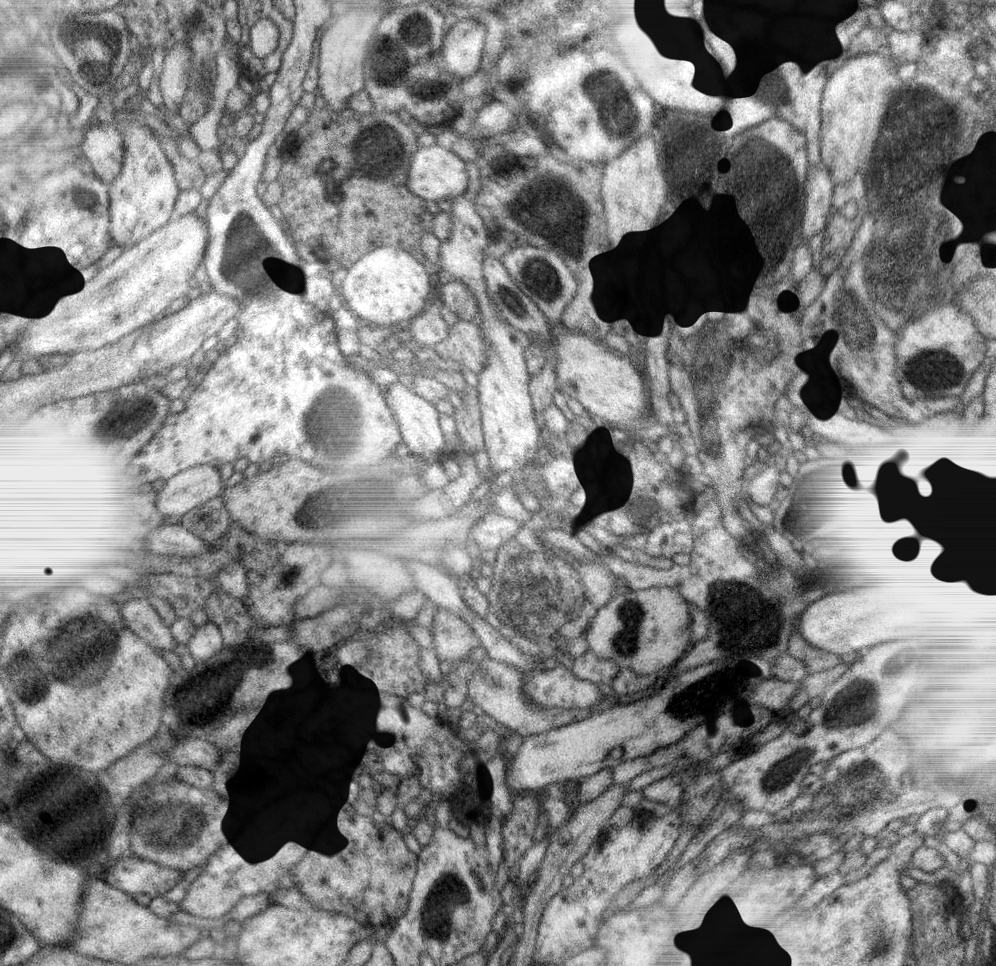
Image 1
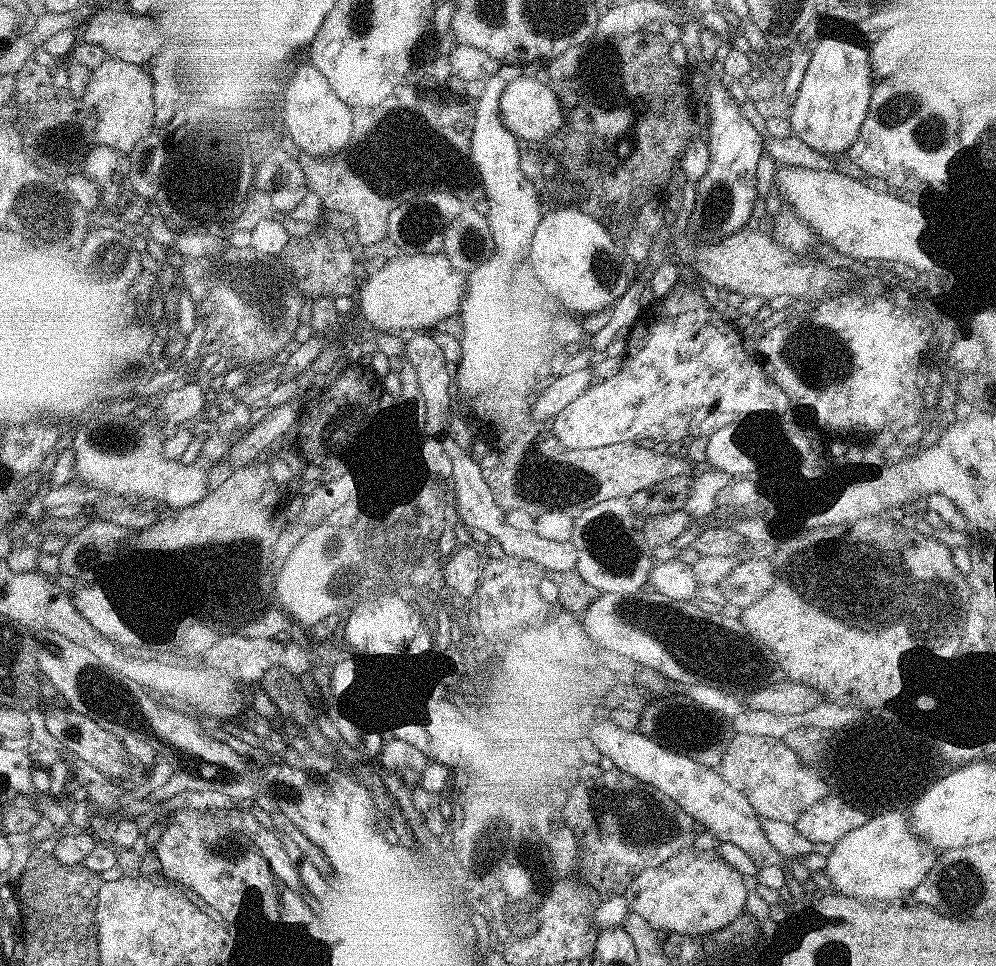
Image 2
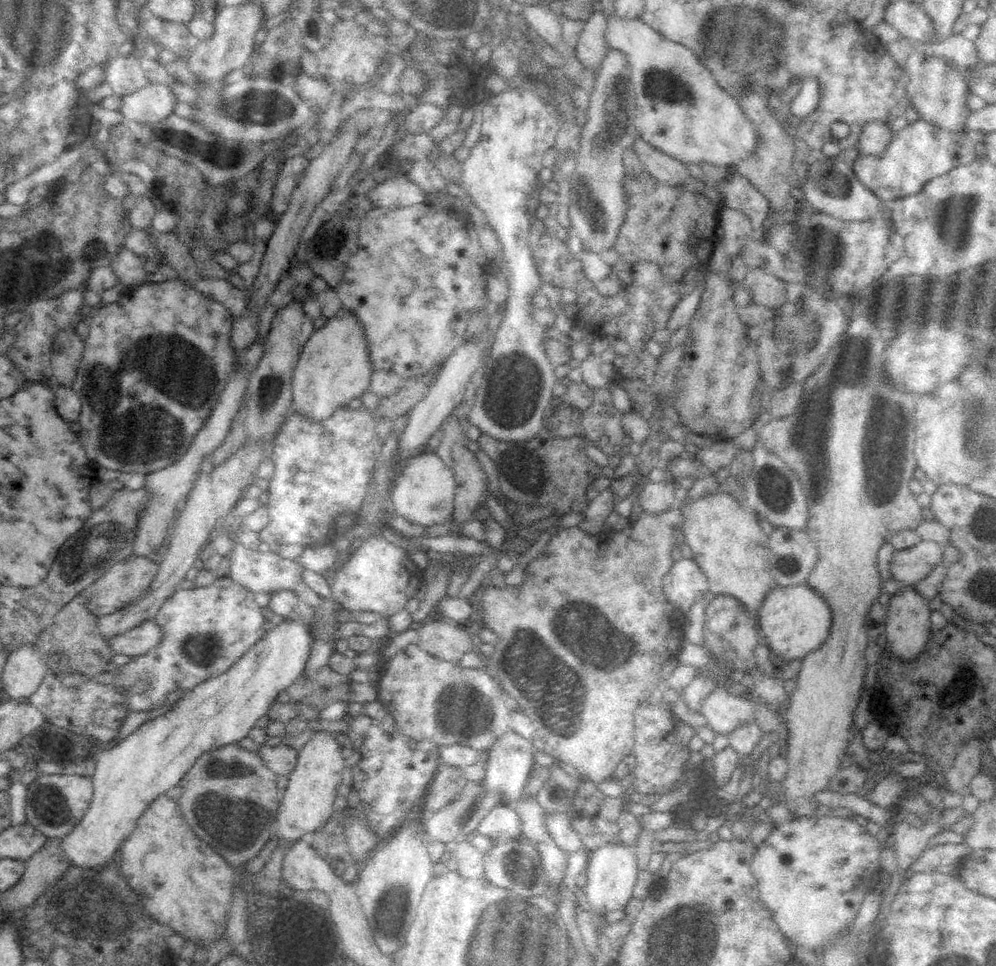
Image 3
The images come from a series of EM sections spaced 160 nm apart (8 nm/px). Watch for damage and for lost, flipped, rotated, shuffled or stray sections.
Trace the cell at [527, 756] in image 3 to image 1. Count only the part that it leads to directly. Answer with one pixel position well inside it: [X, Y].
[387, 577]

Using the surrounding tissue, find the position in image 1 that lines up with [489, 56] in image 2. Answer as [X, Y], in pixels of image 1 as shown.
[446, 117]

